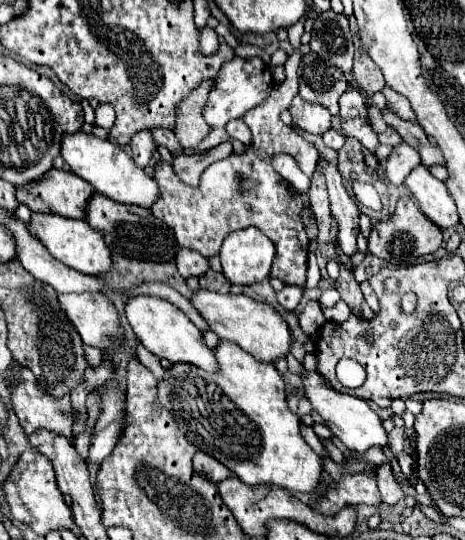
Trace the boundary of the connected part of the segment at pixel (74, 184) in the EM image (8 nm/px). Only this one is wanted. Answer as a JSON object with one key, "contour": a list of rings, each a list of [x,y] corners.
{"contour":[[[48,170],[32,184],[16,188],[16,200],[32,212],[52,212],[64,218],[82,218],[86,200],[94,194],[90,184],[64,170]]]}

